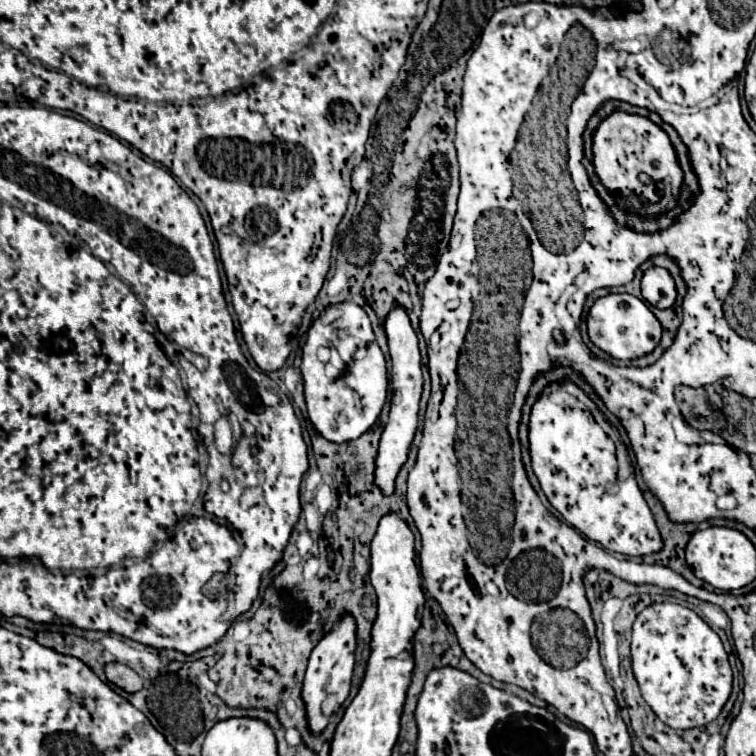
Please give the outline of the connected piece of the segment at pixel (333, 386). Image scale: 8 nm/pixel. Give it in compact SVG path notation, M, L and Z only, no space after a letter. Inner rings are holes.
M343 304L343 328L353 328L353 336L361 340L361 350L365 350L365 358L355 360L353 368L341 374L339 378L329 380L325 374L325 364L319 362L315 356L317 342L315 328L311 328L307 344L303 346L303 364L301 364L309 420L323 438L337 444L357 440L377 422L387 398L389 385L385 356L375 340L375 334L363 308L359 308L357 304Z

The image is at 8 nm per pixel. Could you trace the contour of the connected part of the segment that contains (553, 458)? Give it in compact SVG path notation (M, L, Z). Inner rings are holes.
M567 380L561 388L581 400L580 405L559 404L549 396L539 396L529 416L531 468L541 484L541 490L551 506L573 528L589 540L599 542L603 548L625 556L657 552L661 548L661 536L637 480L629 478L633 468L617 428L597 407L589 409L590 412L583 410L585 404L589 404L589 398L577 384ZM608 428L614 433L607 433Z

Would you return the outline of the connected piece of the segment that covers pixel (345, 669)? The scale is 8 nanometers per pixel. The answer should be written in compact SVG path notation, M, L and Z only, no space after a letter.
M345 614L339 620L337 630L331 630L327 636L323 636L321 642L313 648L313 652L309 656L301 696L303 696L303 704L305 704L307 726L313 736L319 736L327 728L331 716L341 708L341 704L349 696L351 676L353 676L353 666L355 666L355 646L357 646L355 622L349 614Z

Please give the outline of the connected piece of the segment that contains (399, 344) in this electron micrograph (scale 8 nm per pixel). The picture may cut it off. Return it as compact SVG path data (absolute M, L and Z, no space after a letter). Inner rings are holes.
M395 306L389 310L385 320L385 332L389 342L389 354L391 354L391 382L393 382L393 398L391 398L391 414L389 422L385 424L385 430L381 434L379 442L379 454L377 454L377 468L375 468L375 484L381 488L383 494L391 494L395 490L395 476L399 468L407 460L409 446L415 436L417 428L417 414L419 414L419 398L423 390L423 372L421 372L421 352L419 352L419 338L411 326L409 314L405 306Z

